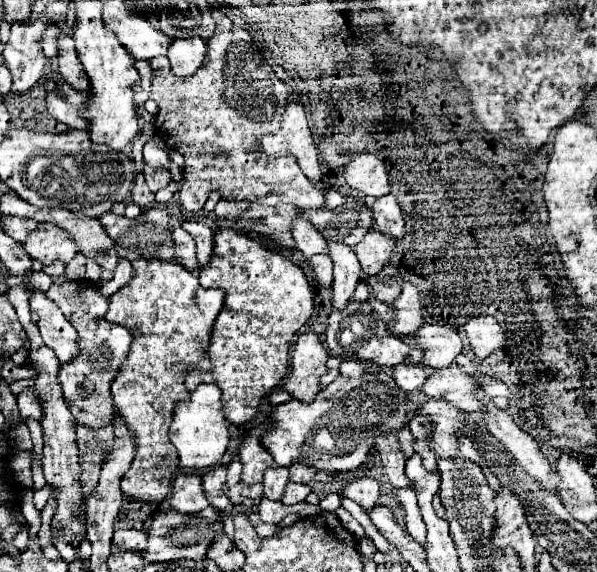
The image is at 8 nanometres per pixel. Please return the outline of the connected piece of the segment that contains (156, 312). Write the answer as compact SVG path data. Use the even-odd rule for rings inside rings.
M136 259L132 261L132 267L134 267L134 277L110 297L110 305L104 315L106 321L126 327L134 337L128 357L112 381L114 405L118 407L118 411L122 411L122 415L126 417L126 423L136 435L136 457L132 461L132 467L122 477L122 491L130 495L132 499L142 499L148 503L162 503L162 499L170 491L174 469L178 467L178 465L170 465L170 461L178 461L178 455L176 455L174 445L168 439L174 403L184 401L190 395L190 391L184 385L184 379L186 379L184 375L190 369L210 367L210 359L206 357L206 353L208 353L214 321L224 305L224 293L222 289L200 287L198 277L174 261Z

